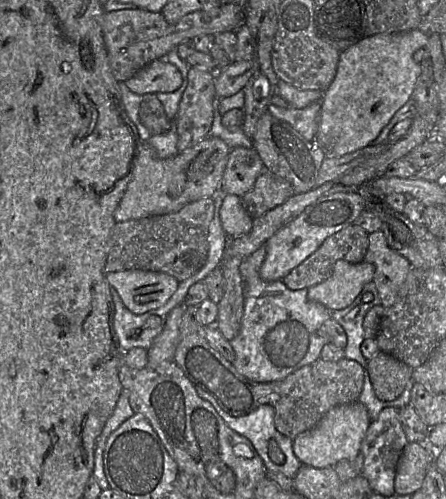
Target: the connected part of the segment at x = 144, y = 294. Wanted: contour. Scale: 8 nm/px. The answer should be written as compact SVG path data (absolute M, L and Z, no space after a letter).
M138 269L107 273L106 280L136 315L161 307L178 287L178 281L167 273Z

